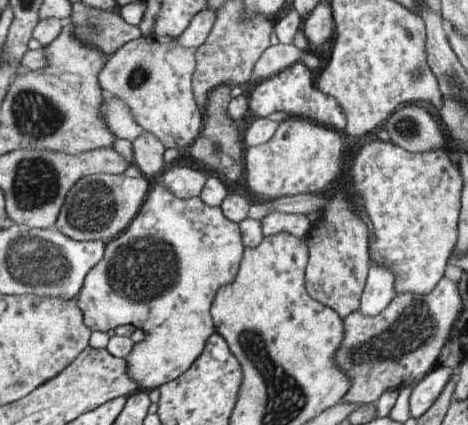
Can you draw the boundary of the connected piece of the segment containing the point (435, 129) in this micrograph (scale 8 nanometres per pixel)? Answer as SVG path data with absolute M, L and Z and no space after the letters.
M407 105L396 110L387 119L385 130L391 142L406 151L423 153L429 149L441 149L445 145L437 121L417 105Z

